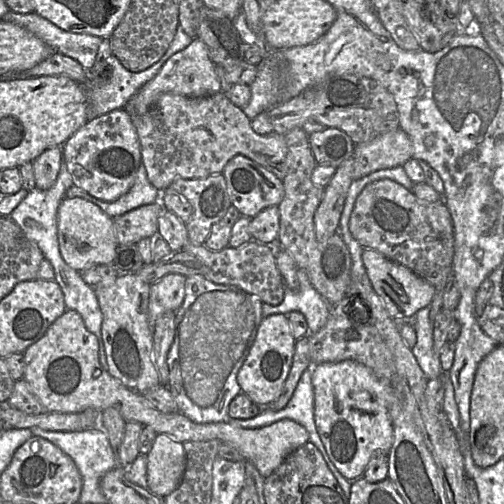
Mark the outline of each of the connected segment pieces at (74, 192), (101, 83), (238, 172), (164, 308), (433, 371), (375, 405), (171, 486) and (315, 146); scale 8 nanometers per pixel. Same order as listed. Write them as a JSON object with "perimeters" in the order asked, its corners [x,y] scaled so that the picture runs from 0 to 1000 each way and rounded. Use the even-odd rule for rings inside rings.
{"perimeters":[[[[282,323],[274,333],[262,371],[224,401],[196,397],[149,367],[143,367],[129,385],[129,393],[165,393],[188,405],[220,433],[312,401],[317,397],[317,391],[319,381],[296,361],[288,329]]],[[[353,50],[347,71],[333,93],[331,101],[319,113],[319,117],[278,143],[258,143],[252,139],[238,121],[222,107],[210,117],[214,139],[218,141],[216,153],[204,153],[196,149],[192,155],[177,157],[171,171],[171,190],[175,194],[175,238],[204,226],[216,224],[230,216],[248,214],[254,200],[270,187],[270,183],[294,161],[306,155],[325,125],[347,105],[367,97],[383,81],[383,75],[373,71],[357,50]]],[[[468,308],[446,327],[446,353],[460,409],[496,435],[536,409],[552,409],[563,391],[556,355],[516,325]]],[[[331,544],[313,556],[310,562],[298,565],[296,575],[296,601],[294,601],[294,635],[296,643],[302,649],[302,665],[304,665],[304,647],[308,637],[327,619],[349,619],[351,613],[359,607],[367,587],[367,560],[369,550],[357,544]]],[[[853,605],[831,615],[825,625],[825,681],[817,700],[847,752],[869,750],[881,738],[873,724],[873,702],[859,690],[859,645],[853,633]]],[[[702,714],[621,726],[623,831],[647,899],[688,952],[718,946],[740,909],[772,905],[780,841],[768,812],[768,768],[724,724]]],[[[312,861],[290,903],[292,968],[308,982],[329,986],[357,960],[369,923],[363,879]]],[[[647,254],[611,268],[611,280],[631,327],[667,335],[700,306],[704,286],[696,274],[669,254]]]]}

